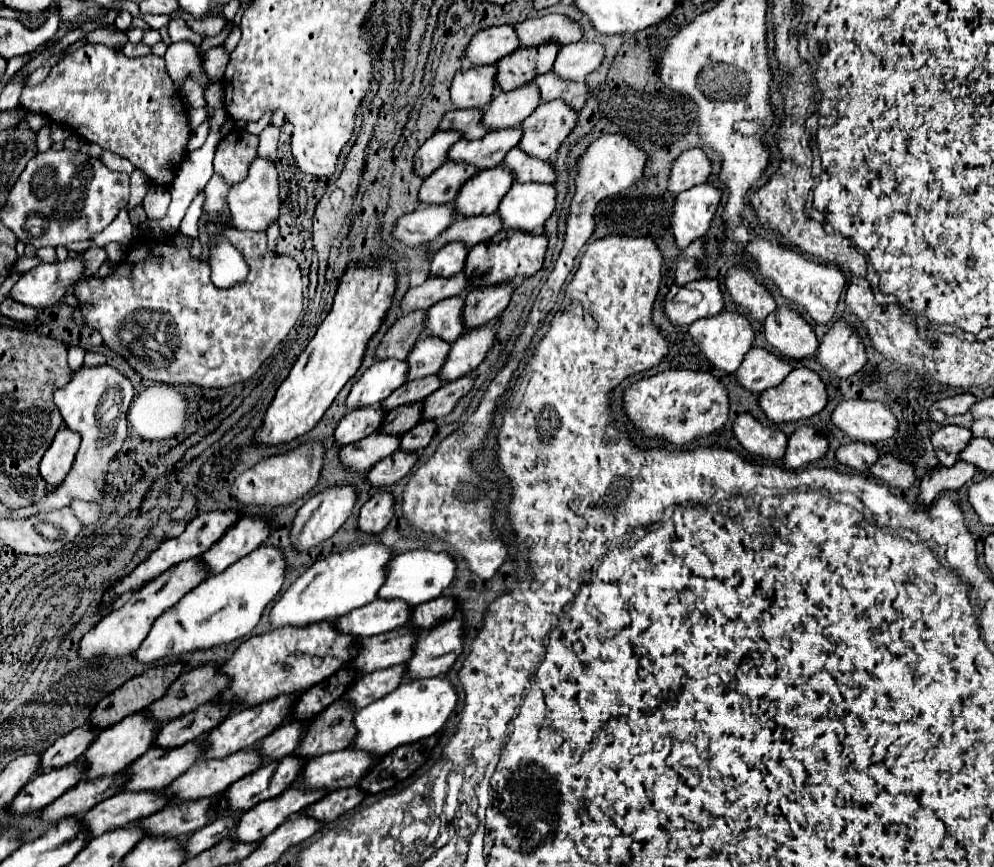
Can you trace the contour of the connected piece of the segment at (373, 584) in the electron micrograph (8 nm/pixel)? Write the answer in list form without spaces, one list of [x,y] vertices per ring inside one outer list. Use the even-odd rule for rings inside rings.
[[[370,543],[356,547],[354,551],[334,553],[316,561],[306,573],[302,573],[274,603],[270,611],[270,625],[280,627],[304,627],[320,621],[332,621],[376,599],[378,587],[384,583],[386,565],[390,561],[390,547],[382,543]]]

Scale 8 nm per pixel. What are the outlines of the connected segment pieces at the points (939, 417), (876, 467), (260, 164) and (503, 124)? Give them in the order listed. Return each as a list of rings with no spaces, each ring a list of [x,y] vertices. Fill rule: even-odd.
[[[962,393],[962,395],[956,395],[956,397],[940,399],[940,401],[936,401],[936,403],[928,409],[928,417],[930,417],[930,421],[942,423],[946,417],[966,413],[966,411],[974,405],[974,401],[976,401],[976,397],[970,395],[970,393]]]
[[[884,455],[880,457],[872,467],[870,467],[870,473],[874,477],[878,477],[880,481],[884,481],[886,485],[890,487],[896,487],[896,489],[908,489],[912,487],[912,483],[916,481],[916,475],[914,475],[914,467],[896,459],[894,455]]]
[[[260,155],[252,161],[252,167],[248,167],[248,175],[244,181],[230,187],[230,193],[226,197],[228,209],[232,213],[232,225],[236,229],[248,229],[248,231],[266,231],[268,225],[278,219],[278,173],[274,163],[268,163],[268,159],[260,159]]]
[[[532,83],[508,93],[496,93],[482,111],[482,127],[506,129],[518,127],[540,105],[538,87]]]

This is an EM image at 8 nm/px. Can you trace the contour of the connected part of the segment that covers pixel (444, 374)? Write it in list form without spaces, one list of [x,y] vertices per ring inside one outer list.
[[[478,327],[474,331],[464,331],[460,339],[452,343],[452,349],[446,357],[446,363],[438,371],[444,383],[456,381],[464,375],[470,375],[486,357],[486,351],[496,339],[496,327]]]

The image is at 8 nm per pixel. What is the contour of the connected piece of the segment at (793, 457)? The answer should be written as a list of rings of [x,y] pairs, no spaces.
[[[800,427],[790,439],[784,453],[786,469],[800,469],[828,451],[828,441],[816,433],[814,427]]]

